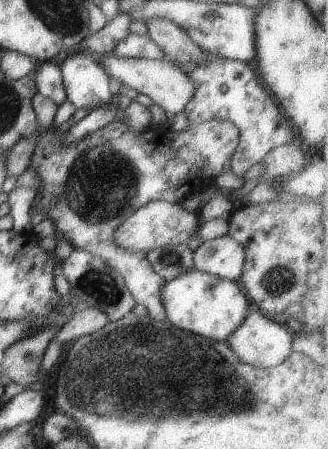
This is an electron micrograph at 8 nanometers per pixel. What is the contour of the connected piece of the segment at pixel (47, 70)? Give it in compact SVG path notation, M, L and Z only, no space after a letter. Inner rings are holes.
M55 61L38 63L33 76L41 95L55 101L58 106L67 99L62 71Z

